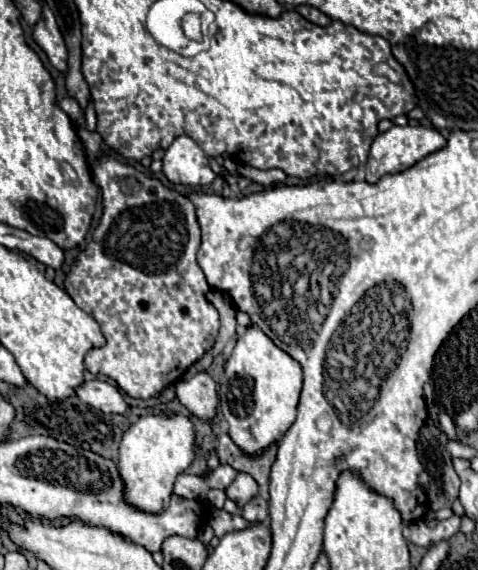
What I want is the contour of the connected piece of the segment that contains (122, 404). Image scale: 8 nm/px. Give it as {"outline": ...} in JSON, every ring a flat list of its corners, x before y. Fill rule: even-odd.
{"outline":[[93,380,77,388,77,398,93,408,103,410,105,414,125,414,129,404,125,402,121,390,109,382]]}

